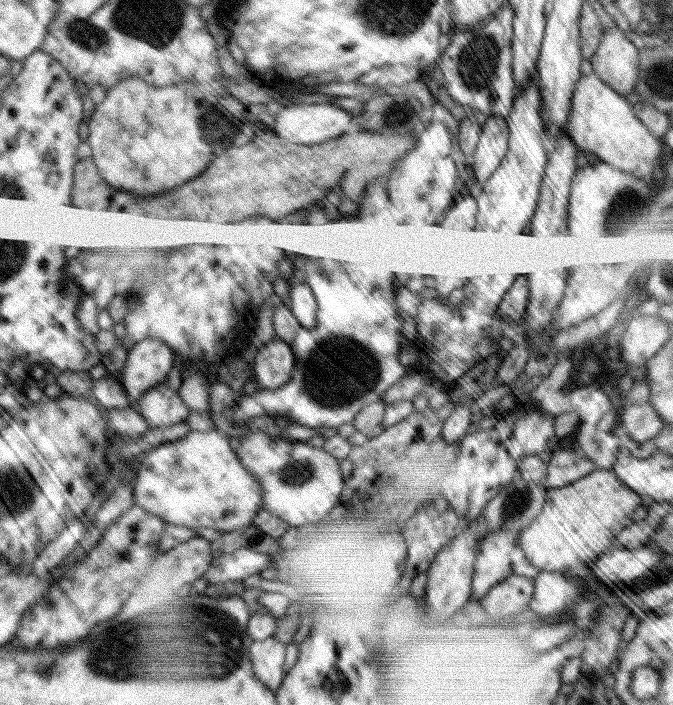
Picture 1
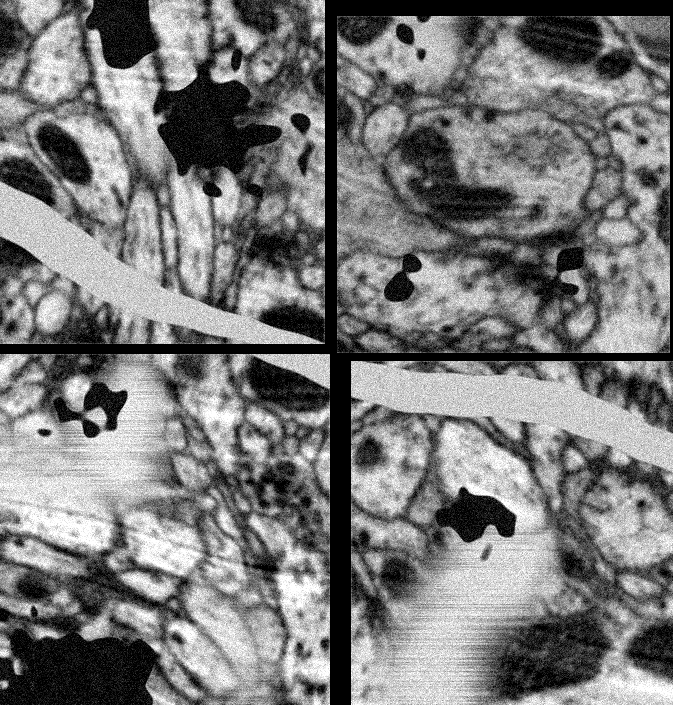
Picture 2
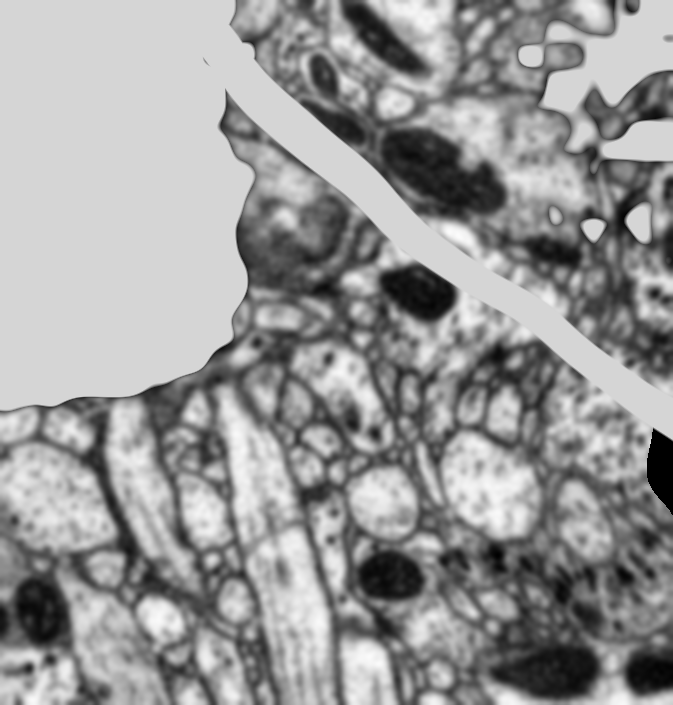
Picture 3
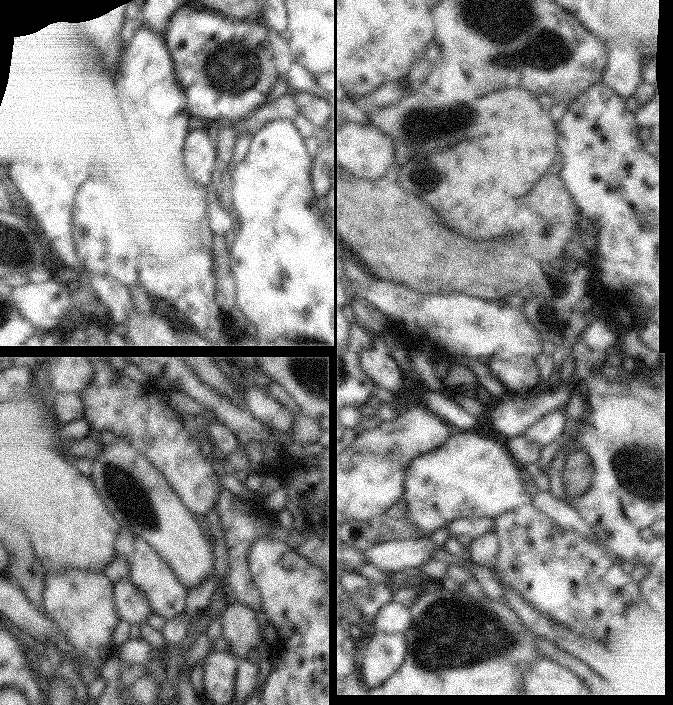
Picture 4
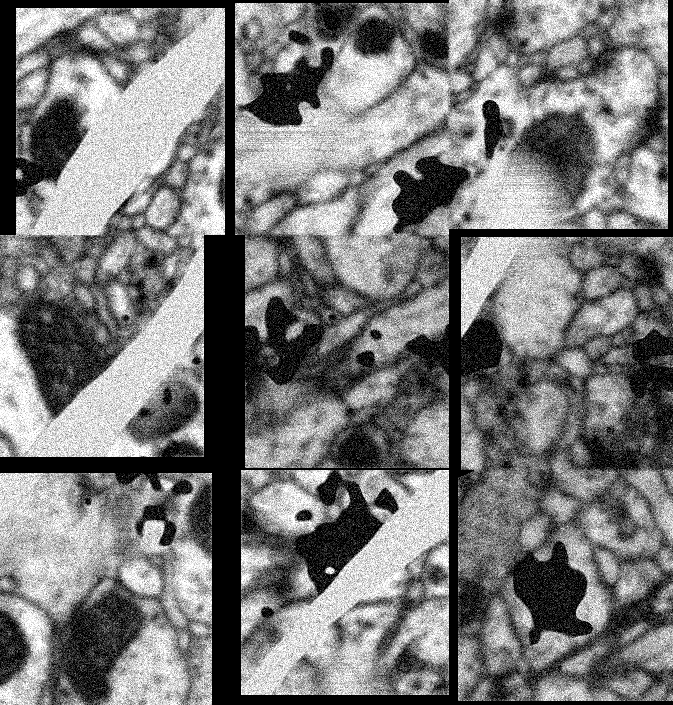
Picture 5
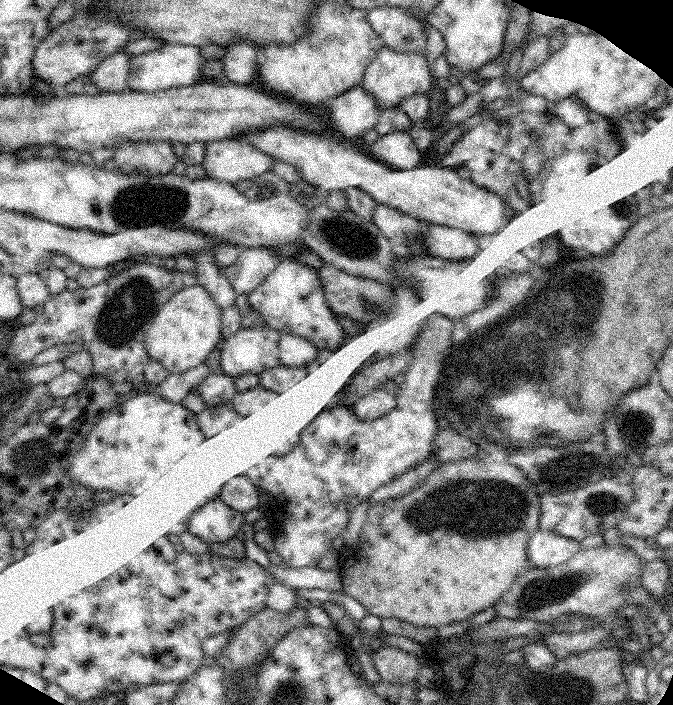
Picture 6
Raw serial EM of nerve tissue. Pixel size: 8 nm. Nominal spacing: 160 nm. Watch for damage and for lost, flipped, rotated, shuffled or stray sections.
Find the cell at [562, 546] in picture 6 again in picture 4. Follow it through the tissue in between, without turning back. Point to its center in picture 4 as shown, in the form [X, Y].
[362, 151]

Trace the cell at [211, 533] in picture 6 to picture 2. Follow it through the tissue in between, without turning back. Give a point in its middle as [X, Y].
[546, 430]

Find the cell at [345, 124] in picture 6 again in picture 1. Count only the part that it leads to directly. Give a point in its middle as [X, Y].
[598, 442]

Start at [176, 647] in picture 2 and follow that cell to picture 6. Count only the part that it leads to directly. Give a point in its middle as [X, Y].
[171, 67]

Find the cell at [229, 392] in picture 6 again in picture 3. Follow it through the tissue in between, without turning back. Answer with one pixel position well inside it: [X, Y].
[427, 468]

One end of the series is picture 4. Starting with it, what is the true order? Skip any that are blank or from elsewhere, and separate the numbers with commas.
4, 1, 2, 5, 3, 6

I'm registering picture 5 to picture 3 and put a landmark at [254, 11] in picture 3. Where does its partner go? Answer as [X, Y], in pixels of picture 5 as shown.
[439, 645]

